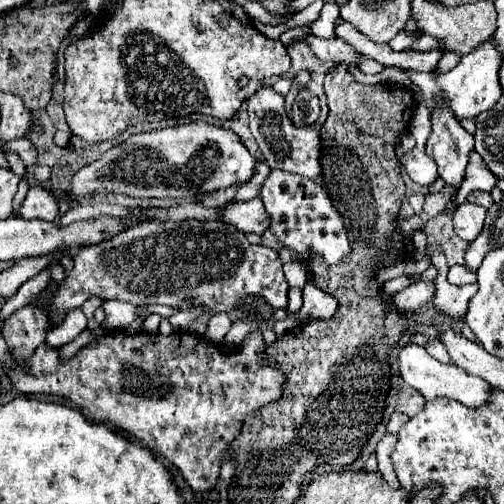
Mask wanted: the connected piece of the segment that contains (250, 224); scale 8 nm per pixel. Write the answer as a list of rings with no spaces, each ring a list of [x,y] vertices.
[[[254,198],[250,202],[238,202],[238,204],[228,204],[224,206],[224,222],[236,226],[238,230],[246,234],[264,234],[270,226],[264,204],[260,198]]]

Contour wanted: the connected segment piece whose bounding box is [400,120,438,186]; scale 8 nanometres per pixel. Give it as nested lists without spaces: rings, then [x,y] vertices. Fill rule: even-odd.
[[[416,120],[416,146],[400,158],[402,168],[420,186],[430,186],[438,178],[436,162],[426,154],[426,140],[430,130],[432,130],[430,120],[420,120],[420,122]],[[420,128],[426,128],[426,130],[420,130]]]

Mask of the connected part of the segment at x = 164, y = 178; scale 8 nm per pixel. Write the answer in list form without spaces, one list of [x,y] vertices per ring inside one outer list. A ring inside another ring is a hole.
[[[198,120],[128,136],[98,162],[76,172],[70,198],[96,192],[116,192],[134,198],[194,198],[232,184],[244,184],[254,174],[256,160],[234,132]]]

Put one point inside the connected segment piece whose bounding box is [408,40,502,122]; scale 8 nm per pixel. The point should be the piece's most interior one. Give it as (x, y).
(472, 87)

